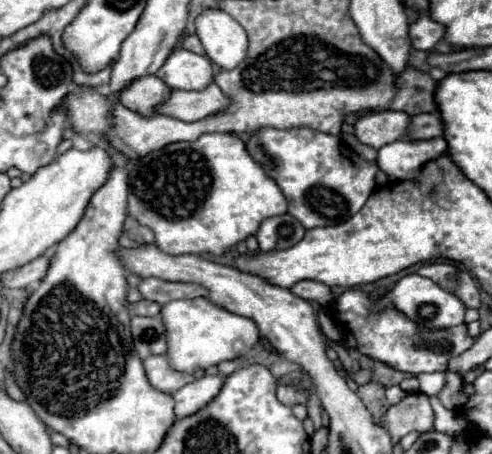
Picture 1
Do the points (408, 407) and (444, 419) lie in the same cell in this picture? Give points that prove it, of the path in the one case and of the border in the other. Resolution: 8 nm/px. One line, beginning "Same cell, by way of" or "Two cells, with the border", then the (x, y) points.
Two cells, with the border (428, 396), (429, 402), (431, 403), (431, 408), (434, 412), (434, 422), (432, 431)

